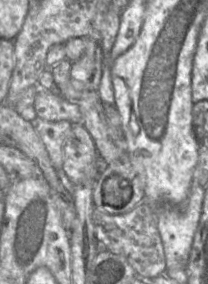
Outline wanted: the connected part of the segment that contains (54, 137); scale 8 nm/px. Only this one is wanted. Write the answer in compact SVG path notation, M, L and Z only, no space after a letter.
M39 117L31 122L48 152L54 169L63 168L63 143L72 124L66 120L48 121Z

